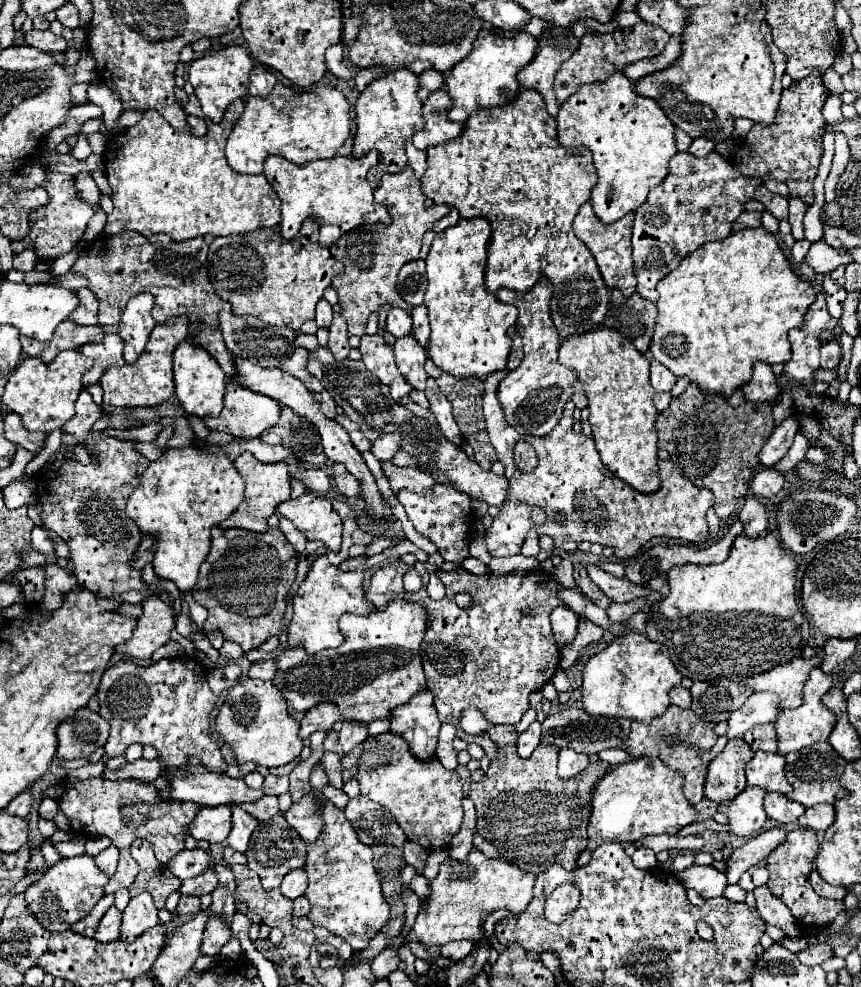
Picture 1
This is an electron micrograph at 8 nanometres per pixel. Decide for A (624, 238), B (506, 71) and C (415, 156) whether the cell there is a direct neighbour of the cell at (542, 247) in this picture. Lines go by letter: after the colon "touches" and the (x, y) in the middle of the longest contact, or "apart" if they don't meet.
A: touches (586, 246)
B: touches (492, 106)
C: touches (425, 163)

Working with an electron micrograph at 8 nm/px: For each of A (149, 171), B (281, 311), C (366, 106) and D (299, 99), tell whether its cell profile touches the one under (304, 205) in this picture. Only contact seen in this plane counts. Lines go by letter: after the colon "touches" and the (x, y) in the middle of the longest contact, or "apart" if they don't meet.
A: touches (276, 194)
B: touches (282, 237)
C: touches (372, 167)
D: touches (293, 162)

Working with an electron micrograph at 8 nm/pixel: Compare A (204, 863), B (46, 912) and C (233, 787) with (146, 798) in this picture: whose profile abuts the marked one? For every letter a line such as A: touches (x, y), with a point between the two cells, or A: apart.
A: touches (176, 854)
B: touches (104, 885)
C: touches (183, 801)

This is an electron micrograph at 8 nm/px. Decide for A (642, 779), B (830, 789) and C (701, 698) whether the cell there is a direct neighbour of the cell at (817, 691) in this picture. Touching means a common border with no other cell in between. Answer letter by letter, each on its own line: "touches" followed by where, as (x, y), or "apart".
A: apart
B: touches (806, 746)
C: apart

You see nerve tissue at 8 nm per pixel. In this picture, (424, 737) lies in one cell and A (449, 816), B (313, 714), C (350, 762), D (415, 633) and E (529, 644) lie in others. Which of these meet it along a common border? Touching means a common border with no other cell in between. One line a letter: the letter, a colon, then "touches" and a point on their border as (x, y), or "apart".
A: touches (409, 750)
B: apart
C: apart
D: touches (404, 703)
E: touches (434, 705)

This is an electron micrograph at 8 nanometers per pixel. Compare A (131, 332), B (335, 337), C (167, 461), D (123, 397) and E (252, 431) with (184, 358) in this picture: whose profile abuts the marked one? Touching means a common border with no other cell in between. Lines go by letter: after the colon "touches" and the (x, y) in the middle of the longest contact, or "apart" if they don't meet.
A: apart
B: apart
C: apart
D: touches (172, 366)
E: touches (222, 405)

